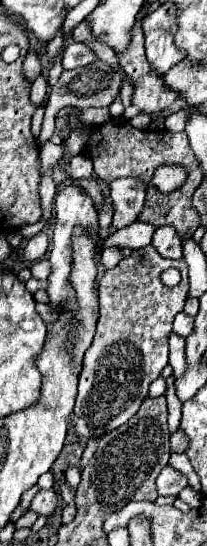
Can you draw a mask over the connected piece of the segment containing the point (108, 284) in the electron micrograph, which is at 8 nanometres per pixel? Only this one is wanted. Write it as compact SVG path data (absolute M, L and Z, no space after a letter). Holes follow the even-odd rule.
M145 247L133 251L131 257L125 257L117 267L109 269L103 281L99 283L99 323L97 333L91 347L85 353L83 371L79 375L79 395L73 409L73 423L75 433L79 439L89 439L103 435L123 423L127 423L147 397L149 385L159 377L161 369L169 363L169 345L167 337L171 333L175 313L183 311L189 293L189 279L187 279L187 263L183 259L173 261L161 257L153 247ZM169 267L181 271L181 283L175 287L165 287L161 281L161 273Z

